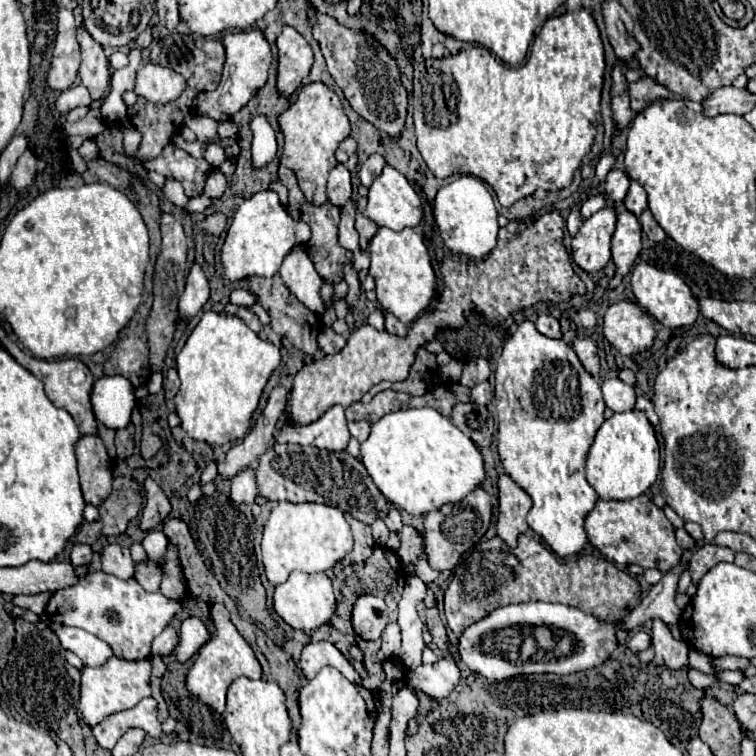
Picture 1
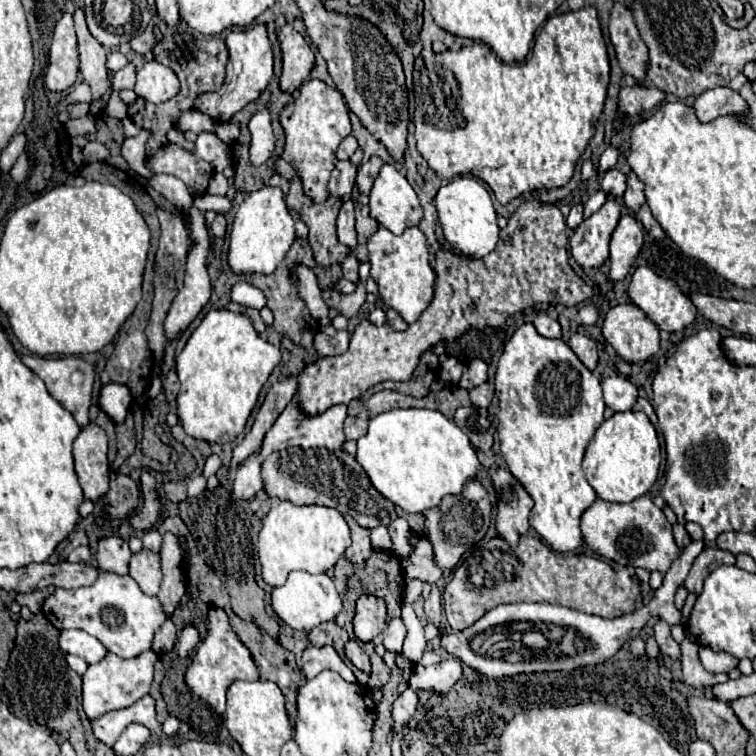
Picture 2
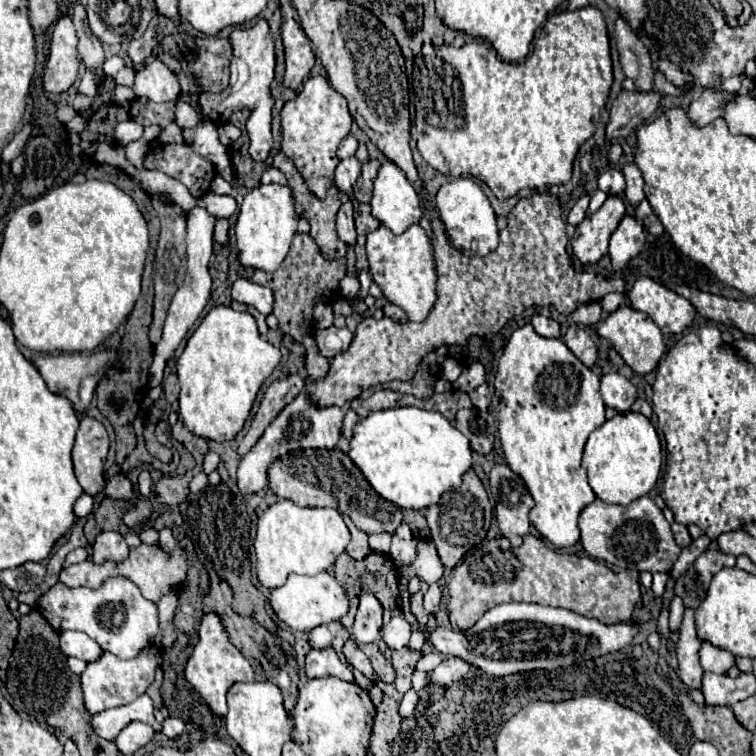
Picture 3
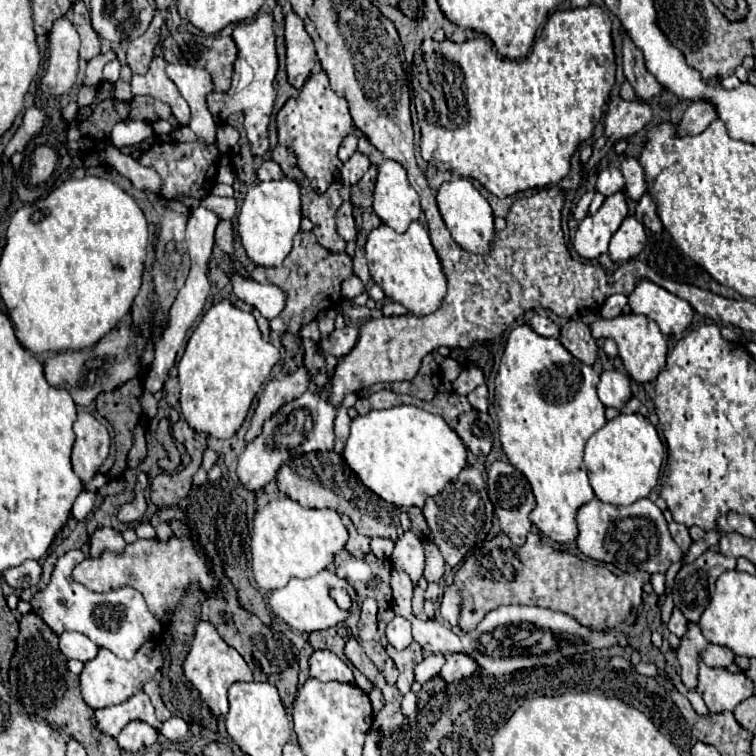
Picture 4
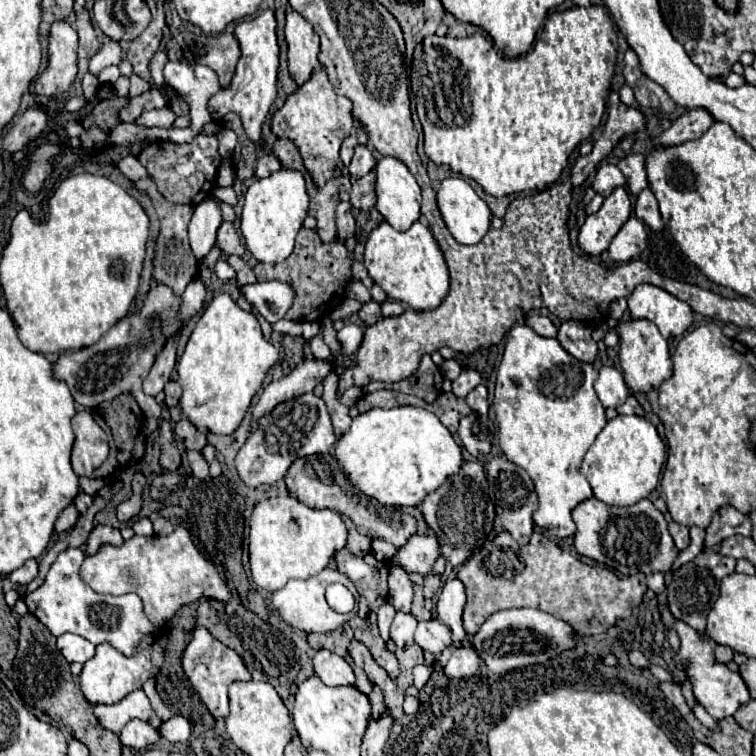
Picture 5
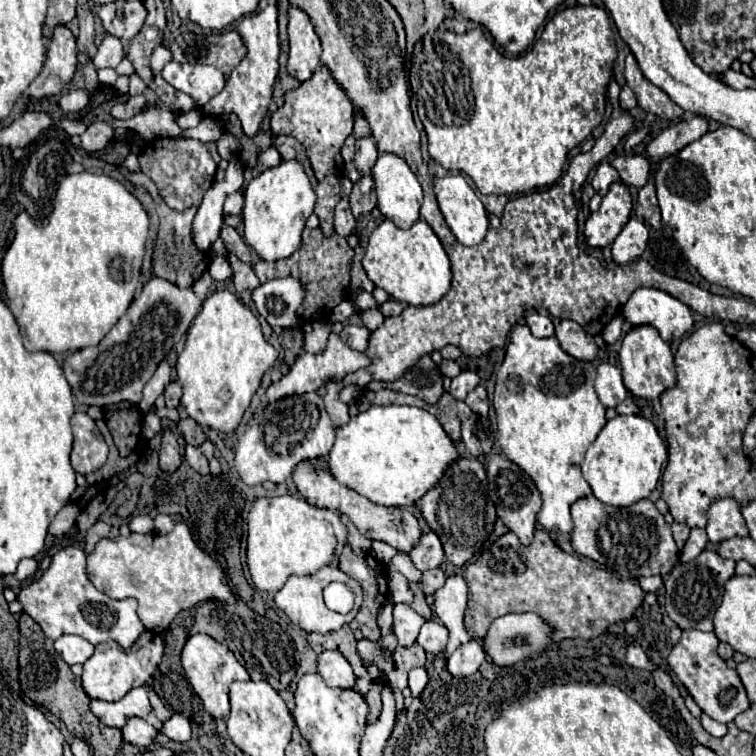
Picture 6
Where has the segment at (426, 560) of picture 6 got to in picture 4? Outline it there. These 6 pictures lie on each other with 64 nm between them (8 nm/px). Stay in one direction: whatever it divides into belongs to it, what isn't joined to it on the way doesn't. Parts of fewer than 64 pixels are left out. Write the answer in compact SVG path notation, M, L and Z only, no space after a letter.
M408 530L394 542L394 552L390 556L394 566L400 566L406 570L406 574L412 578L412 584L418 586L418 580L424 570L424 550L422 542Z

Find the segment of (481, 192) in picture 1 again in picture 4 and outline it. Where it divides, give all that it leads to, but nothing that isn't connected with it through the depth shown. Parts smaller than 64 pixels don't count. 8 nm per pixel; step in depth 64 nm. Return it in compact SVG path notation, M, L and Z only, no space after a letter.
M456 178L450 182L444 182L438 188L436 202L440 208L440 214L446 222L446 228L450 230L452 238L460 248L472 254L486 254L492 250L494 244L494 214L488 204L488 200L474 188L474 184L466 178Z

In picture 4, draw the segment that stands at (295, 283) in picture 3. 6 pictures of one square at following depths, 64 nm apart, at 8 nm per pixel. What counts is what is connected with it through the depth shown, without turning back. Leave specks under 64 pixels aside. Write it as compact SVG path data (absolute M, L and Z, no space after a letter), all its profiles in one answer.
M298 232L294 236L292 252L288 254L282 266L270 270L268 278L268 282L280 286L280 290L286 294L286 304L284 310L280 312L280 318L284 320L288 332L298 334L300 328L310 324L322 308L336 308L342 302L340 284L350 276L352 276L352 258L346 252L334 254L320 246L312 232Z

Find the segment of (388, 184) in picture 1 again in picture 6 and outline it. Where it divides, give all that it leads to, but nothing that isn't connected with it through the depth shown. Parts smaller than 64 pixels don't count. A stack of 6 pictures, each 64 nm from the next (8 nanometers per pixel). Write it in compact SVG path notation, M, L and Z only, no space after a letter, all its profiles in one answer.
M380 154L378 162L372 168L372 176L376 182L376 196L378 196L378 210L392 220L398 228L406 230L420 218L420 204L422 204L422 188L408 168L408 164L396 154Z

